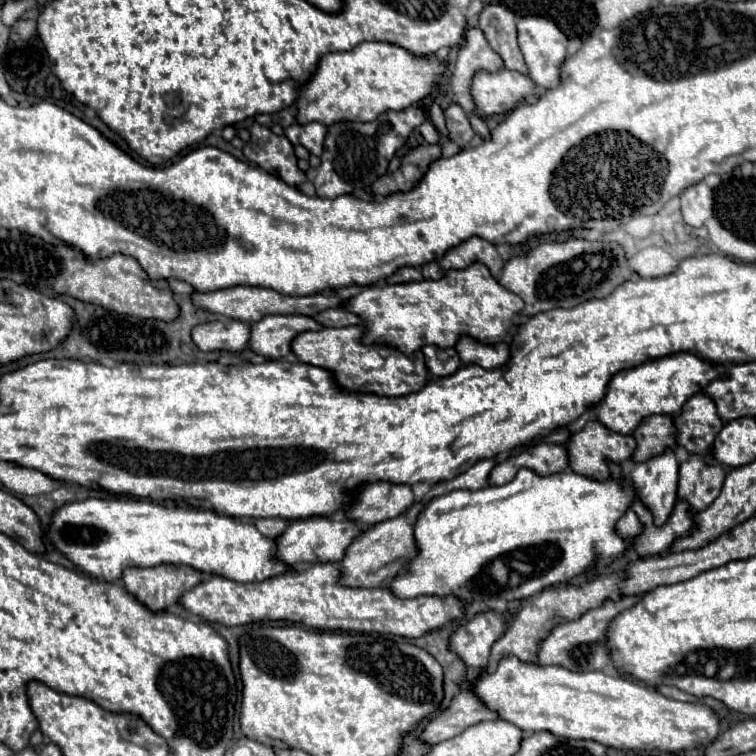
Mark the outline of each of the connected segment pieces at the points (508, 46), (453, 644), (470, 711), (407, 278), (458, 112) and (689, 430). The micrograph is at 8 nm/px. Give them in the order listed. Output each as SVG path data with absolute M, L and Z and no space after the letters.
M486 5L480 13L478 27L484 31L492 49L502 55L506 69L526 73L524 57L518 49L516 15L502 5Z
M480 613L450 637L450 649L460 655L466 667L484 669L488 665L490 647L504 629L506 621L502 613Z
M462 689L446 707L446 711L428 721L428 725L420 733L420 739L432 747L436 743L456 737L470 725L490 719L496 719L496 713L490 711L470 689Z
M404 267L404 269L398 269L392 277L388 277L388 283L410 283L420 279L422 279L422 273L416 267Z
M452 103L446 111L446 129L448 129L448 137L460 145L460 147L466 147L466 143L474 137L474 131L470 127L470 121L468 117L464 115L464 111L460 109L458 103Z
M698 393L690 397L682 413L674 417L674 425L678 429L678 445L684 445L694 455L708 455L724 421L716 417L714 401L706 393Z

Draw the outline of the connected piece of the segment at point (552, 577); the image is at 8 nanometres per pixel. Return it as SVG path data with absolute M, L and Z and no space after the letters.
M612 465L612 479L606 483L592 481L574 471L540 477L530 469L520 469L510 483L500 487L488 485L476 491L456 489L446 495L434 497L426 505L426 509L418 515L414 527L418 557L410 563L406 573L400 573L392 579L390 587L402 599L418 595L456 595L466 603L484 601L486 605L504 611L506 601L526 599L544 587L566 583L576 575L580 575L590 565L594 565L598 557L624 555L628 543L614 533L614 525L628 507L632 507L638 513L640 521L644 523L644 533L636 537L632 543L632 549L644 557L662 555L676 537L688 535L692 527L692 515L686 503L678 503L674 507L674 513L664 527L654 527L650 511L640 501L634 499L632 489L622 489L620 477L622 469L618 465Z

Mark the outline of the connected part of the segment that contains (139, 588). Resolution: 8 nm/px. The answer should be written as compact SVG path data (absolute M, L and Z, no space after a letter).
M186 565L128 567L122 573L124 589L150 611L160 613L178 603L178 599L200 583L200 571Z

